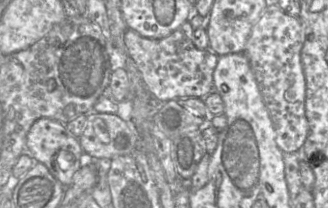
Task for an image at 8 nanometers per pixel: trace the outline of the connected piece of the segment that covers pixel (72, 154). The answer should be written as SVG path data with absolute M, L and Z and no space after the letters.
M39 118L34 122L26 137L26 150L37 163L44 164L65 188L71 185L75 173L86 162L78 137L68 131L65 123L51 118Z

